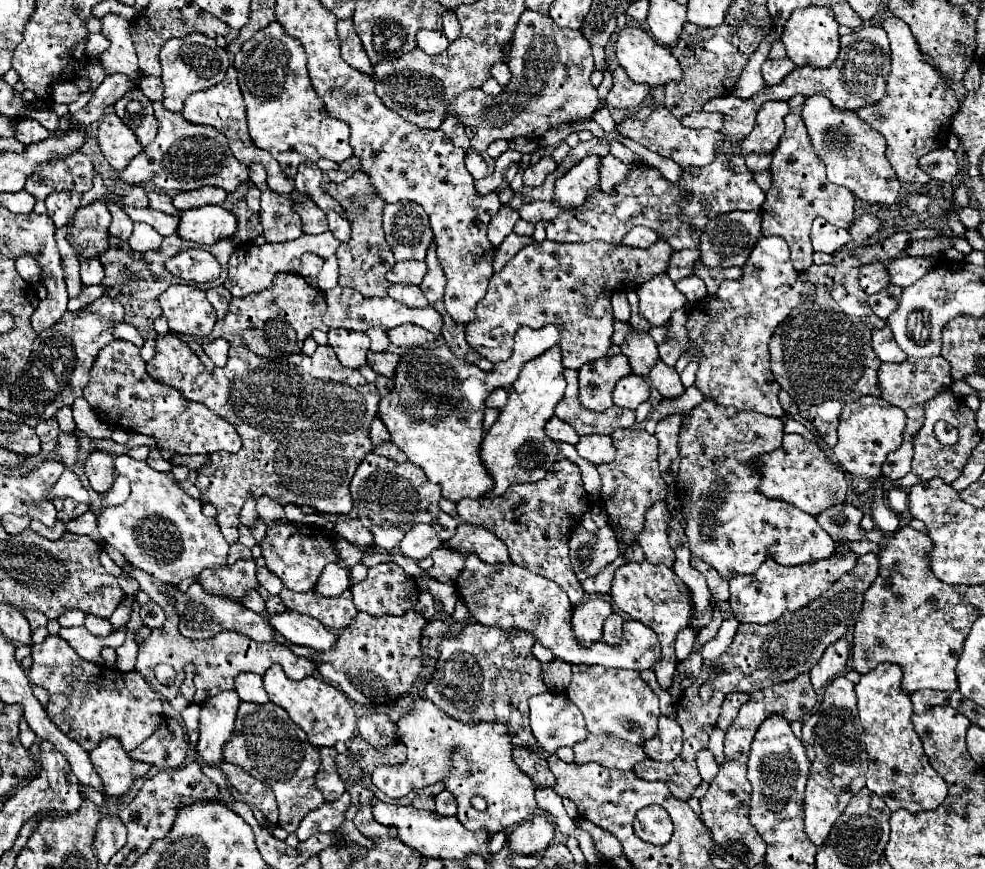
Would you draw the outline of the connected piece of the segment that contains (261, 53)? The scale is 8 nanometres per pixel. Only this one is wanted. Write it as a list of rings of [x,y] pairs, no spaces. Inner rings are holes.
[[[277,21],[255,31],[233,59],[247,105],[251,139],[259,149],[269,151],[275,161],[279,161],[287,177],[295,177],[301,163],[311,163],[321,157],[341,163],[353,155],[349,145],[351,129],[345,121],[327,115],[323,99],[315,93],[309,81],[305,63],[307,57],[303,45],[287,35]]]

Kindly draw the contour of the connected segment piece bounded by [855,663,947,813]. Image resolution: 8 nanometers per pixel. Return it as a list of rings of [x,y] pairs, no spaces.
[[[881,663],[875,671],[861,675],[861,681],[855,685],[859,719],[867,735],[867,789],[879,795],[891,811],[907,809],[911,813],[919,813],[939,807],[939,803],[947,797],[947,785],[943,777],[929,765],[929,759],[923,753],[921,739],[911,721],[913,705],[909,695],[901,689],[901,677],[903,671],[899,671],[897,665]]]

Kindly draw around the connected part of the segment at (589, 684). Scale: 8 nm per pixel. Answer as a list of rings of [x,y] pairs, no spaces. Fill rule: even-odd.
[[[591,665],[587,667],[587,671],[573,673],[573,679],[565,693],[579,707],[585,717],[587,731],[593,735],[607,735],[625,739],[633,745],[643,745],[657,733],[659,699],[639,677],[639,671]]]

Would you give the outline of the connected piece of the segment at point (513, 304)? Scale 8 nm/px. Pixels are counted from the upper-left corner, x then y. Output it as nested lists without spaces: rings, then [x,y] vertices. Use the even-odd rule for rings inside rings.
[[[659,239],[649,249],[635,249],[627,245],[611,245],[603,241],[589,241],[589,243],[531,243],[523,247],[499,273],[489,279],[489,289],[483,301],[477,303],[477,317],[467,323],[467,343],[485,359],[499,363],[511,355],[511,341],[515,329],[529,325],[533,329],[545,325],[561,325],[563,333],[559,339],[561,347],[561,361],[567,369],[579,370],[581,365],[591,363],[599,357],[605,357],[607,349],[611,347],[613,335],[613,309],[611,309],[611,295],[615,291],[635,291],[643,281],[665,273],[669,267],[673,249],[667,241]]]

